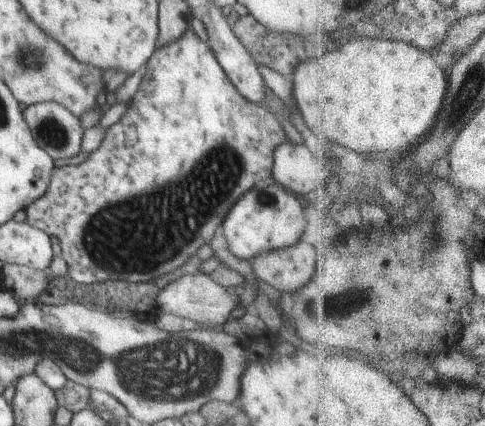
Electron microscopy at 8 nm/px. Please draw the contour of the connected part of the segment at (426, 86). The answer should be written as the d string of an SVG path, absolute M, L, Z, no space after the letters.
M346 36L346 38L343 38L338 50L335 50L332 54L328 52L328 56L326 56L326 53L320 53L318 58L312 56L310 60L307 59L306 62L299 63L290 79L292 81L292 101L296 104L306 126L320 139L321 145L331 147L333 144L338 143L362 154L369 153L370 156L395 156L398 151L415 146L421 137L425 138L429 131L436 126L437 118L441 116L441 108L445 104L446 96L448 96L450 90L449 76L446 76L444 68L440 68L440 64L436 62L436 58L430 52L420 50L420 48L416 48L416 46L412 46L407 42L384 38L362 39L358 38L358 36L354 36L354 38Z

